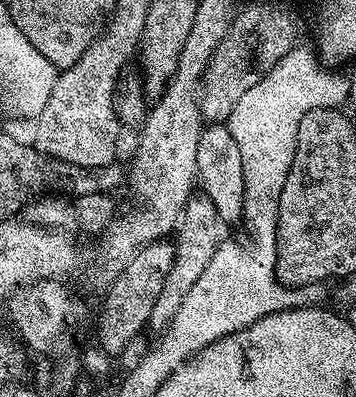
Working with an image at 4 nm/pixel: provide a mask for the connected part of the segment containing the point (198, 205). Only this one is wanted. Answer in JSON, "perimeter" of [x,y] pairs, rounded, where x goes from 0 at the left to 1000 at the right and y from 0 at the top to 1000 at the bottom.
{"perimeter":[[[573,489],[539,491],[514,524],[514,549],[503,559],[497,582],[486,594],[492,620],[492,657],[475,670],[475,690],[463,690],[463,720],[452,720],[452,741],[441,741],[441,761],[430,761],[430,791],[419,816],[430,829],[455,831],[497,791],[497,771],[508,771],[520,741],[542,730],[542,710],[565,700],[576,670],[587,670],[587,650],[598,650],[604,622],[615,617],[621,587],[604,577],[604,562],[618,562],[618,544],[601,524],[598,509]]]}

